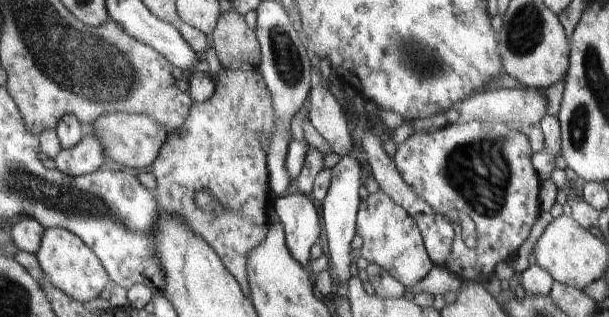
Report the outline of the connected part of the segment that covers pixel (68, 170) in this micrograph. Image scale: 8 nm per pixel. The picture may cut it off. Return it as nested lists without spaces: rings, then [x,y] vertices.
[[[87,135],[73,150],[62,150],[54,161],[56,171],[69,178],[79,178],[97,172],[107,159],[95,137]]]

